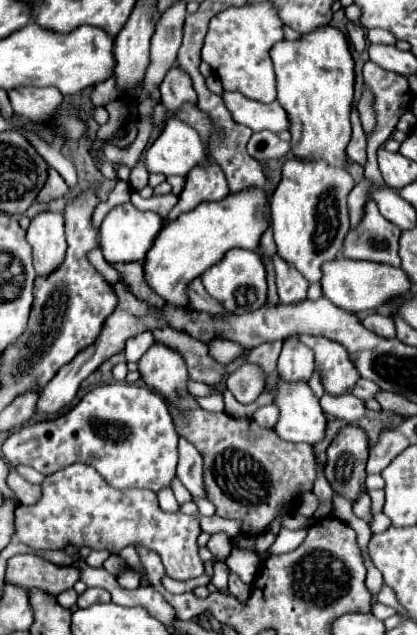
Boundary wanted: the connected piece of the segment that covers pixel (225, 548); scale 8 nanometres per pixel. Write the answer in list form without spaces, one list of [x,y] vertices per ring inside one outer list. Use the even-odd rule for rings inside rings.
[[[218,533],[212,535],[208,544],[207,548],[216,558],[215,560],[219,560],[221,558],[226,558],[229,556],[231,552],[231,539],[224,533]]]

